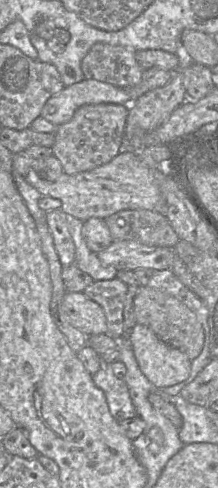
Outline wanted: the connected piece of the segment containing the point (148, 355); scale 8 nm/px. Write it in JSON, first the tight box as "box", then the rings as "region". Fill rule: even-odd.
{"box":[129,323,192,388],"region":[[[137,323],[129,339],[140,370],[157,388],[171,387],[189,378],[192,361],[188,356],[164,343],[148,327]]]}

